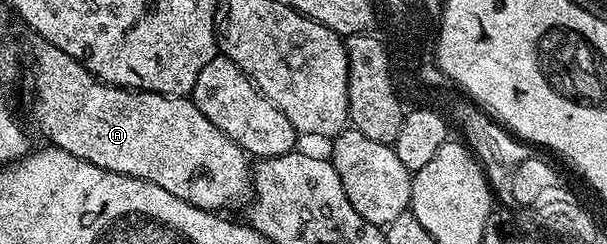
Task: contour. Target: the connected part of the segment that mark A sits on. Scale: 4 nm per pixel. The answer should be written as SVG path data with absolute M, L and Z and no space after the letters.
M40 38L34 42L31 47L31 119L50 146L65 149L65 153L73 153L73 157L81 157L81 161L89 161L101 169L161 185L161 189L173 193L173 197L181 197L181 201L206 211L219 213L224 210L222 207L231 207L248 198L252 190L252 160L247 152L229 141L190 98L131 91L128 87L103 83L92 71L69 57L65 49L57 49L57 45Z

